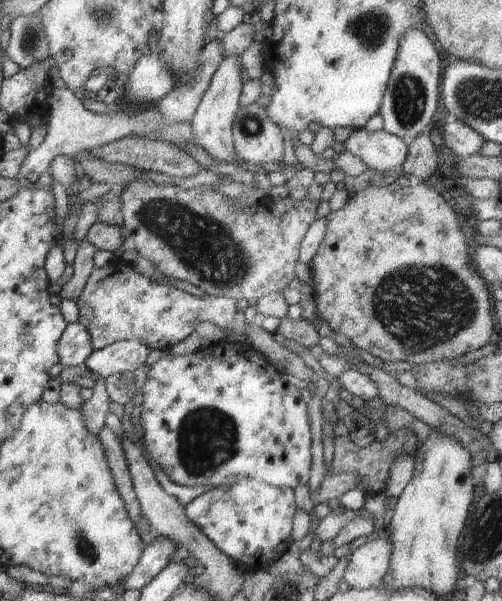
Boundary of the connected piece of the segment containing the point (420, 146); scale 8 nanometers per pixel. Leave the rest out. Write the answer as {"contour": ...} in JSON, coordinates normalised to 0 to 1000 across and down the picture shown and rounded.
{"contour":[[[853,223],[831,225],[813,240],[813,263],[807,265],[807,275],[801,288],[809,293],[821,293],[851,303],[867,288],[871,278],[871,251],[859,236]]]}

